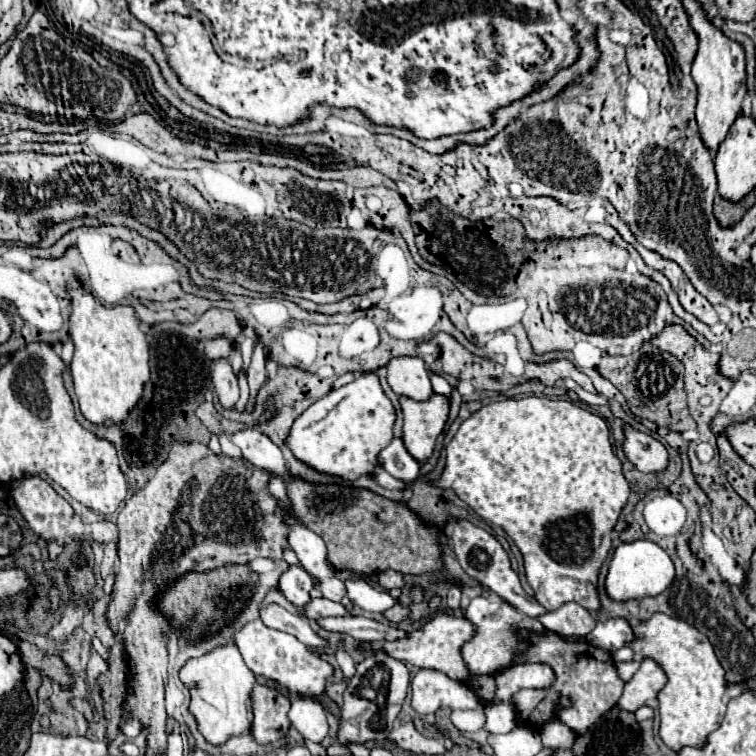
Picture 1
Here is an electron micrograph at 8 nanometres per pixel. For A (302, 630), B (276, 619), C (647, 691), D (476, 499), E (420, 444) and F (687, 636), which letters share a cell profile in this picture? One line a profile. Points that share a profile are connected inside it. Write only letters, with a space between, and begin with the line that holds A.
A B
C
D
E
F

